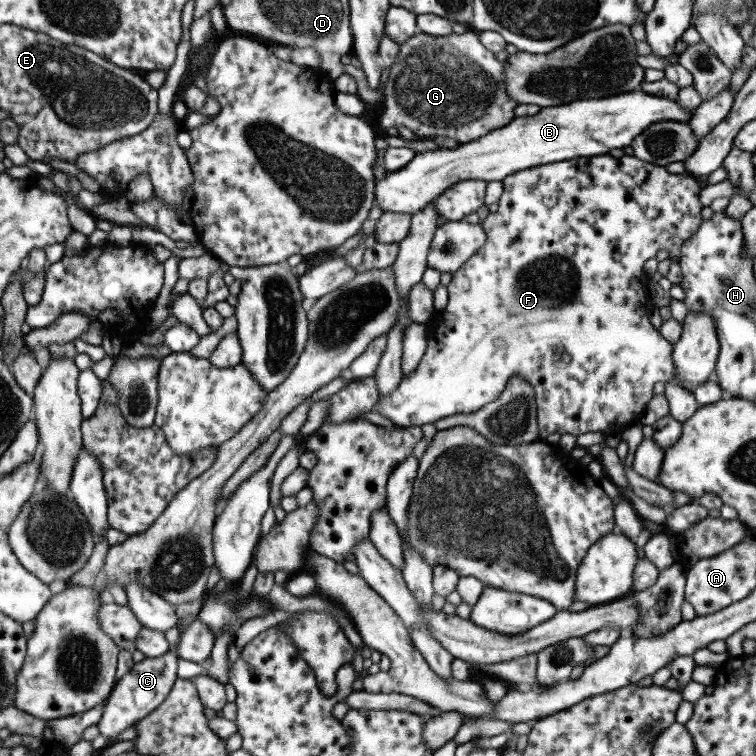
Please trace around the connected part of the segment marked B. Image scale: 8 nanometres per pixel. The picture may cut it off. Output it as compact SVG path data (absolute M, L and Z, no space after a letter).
M640 88L619 96L577 100L569 104L540 108L535 115L513 117L506 125L501 125L501 128L493 129L475 140L457 144L452 148L439 148L414 153L413 158L403 168L386 172L382 178L375 180L373 202L379 206L381 212L391 211L412 215L433 201L446 188L459 181L473 179L485 182L500 181L514 172L537 165L569 160L573 157L605 155L611 148L623 149L625 146L630 146L631 140L639 132L643 132L649 124L655 124L659 120L673 120L673 122L687 124L691 114L693 111L684 110L676 99L670 100L669 98L651 96L642 92Z

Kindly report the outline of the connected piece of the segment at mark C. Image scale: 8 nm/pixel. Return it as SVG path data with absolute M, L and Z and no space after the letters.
M167 650L157 658L136 657L131 668L119 680L103 702L103 712L95 727L99 734L106 739L113 740L120 732L133 727L139 720L153 712L167 696L175 682L177 675L177 656Z

